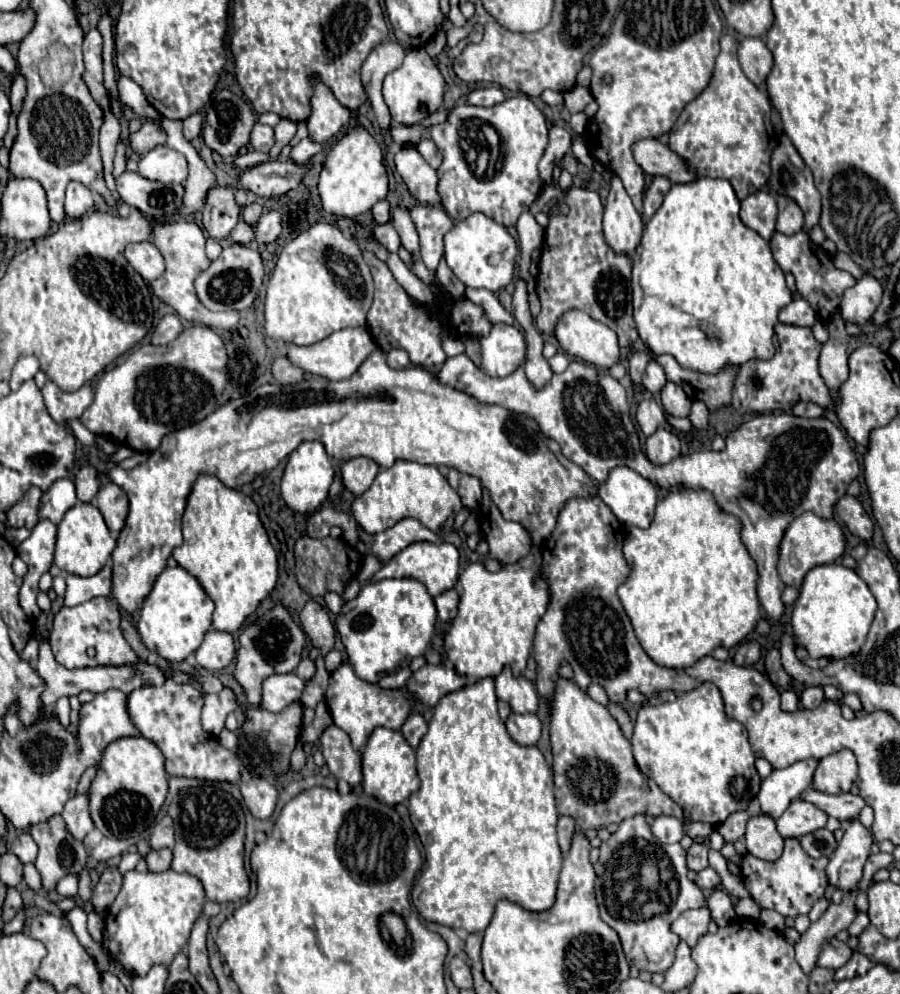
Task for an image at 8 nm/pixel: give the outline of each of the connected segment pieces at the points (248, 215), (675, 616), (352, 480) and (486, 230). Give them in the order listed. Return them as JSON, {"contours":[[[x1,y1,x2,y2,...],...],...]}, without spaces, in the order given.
{"contours":[[[253,202,253,204,247,204,243,208,243,220,249,224,249,226,255,226,259,222,259,216,263,214,263,206,259,202]],[[681,488,671,490,655,508,655,518,647,530,631,528,623,546,631,576,619,586,619,600,633,624,643,650,661,666,687,668,715,648,733,648,761,618,757,598,757,564,741,540,739,518,723,512,711,492]],[[351,458,343,464,343,484,355,496,363,494,375,480,379,466,371,458]],[[479,212,457,222,453,230,445,234,445,260,453,274,469,288,485,288,497,292,511,284,515,276,517,254,517,242,507,232,507,228]]]}

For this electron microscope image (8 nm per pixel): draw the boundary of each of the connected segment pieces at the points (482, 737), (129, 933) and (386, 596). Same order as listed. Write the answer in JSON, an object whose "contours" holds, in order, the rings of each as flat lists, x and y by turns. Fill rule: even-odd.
{"contours":[[[481,678,473,684,463,686,461,690,449,692,447,696,443,696,439,700,439,704,433,710,433,718,429,722,429,732,423,736,419,748,417,748,417,772,421,778,421,788,409,798,409,814,411,814,411,822,421,838,421,844,425,848,425,860,427,866,423,870,423,874,417,878,413,892,411,892,411,900,415,904,415,908,419,910,419,914,427,920,427,922,435,922,441,926,449,926,453,930,457,928,465,928,467,932,481,932,489,926,491,918,493,918,493,910,495,904,499,900,509,900,519,904,521,908,529,910,529,912,545,912,553,906,555,902,555,890,557,890,557,880,559,880,559,872,561,872,561,848,557,844,557,810,555,810,555,798,553,798,553,784,551,784,551,770,549,764,545,762,541,750,537,746,519,746,507,732,503,720,497,714,497,696,495,696,495,682,493,678]],[[137,870,125,872,123,888,109,912,109,916,115,916,117,922,113,940,119,944,121,964,137,976,145,976,155,964,169,966,175,954,185,948,191,928,203,910,203,904,203,884,191,874,179,874,175,870,159,874,141,874]],[[413,578,367,582,359,596,347,602,337,616,337,630,349,654,349,662,361,680,377,682,379,676,395,672,415,656,423,656,435,632,437,610,427,588]]]}

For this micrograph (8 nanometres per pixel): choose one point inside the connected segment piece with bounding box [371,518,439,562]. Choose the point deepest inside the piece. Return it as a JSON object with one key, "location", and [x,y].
{"location":[385,544]}

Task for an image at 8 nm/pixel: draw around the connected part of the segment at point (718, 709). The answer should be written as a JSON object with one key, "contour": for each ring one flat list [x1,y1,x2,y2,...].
{"contour":[[705,682,695,690,683,692,673,702,661,702,655,706,645,704,637,712,631,744,633,744,633,756,641,772,651,780,655,780,655,784,675,804,679,804,693,820,719,826,733,812,745,810,759,792,761,778,755,770,755,754,749,746,747,730,743,728,743,724,739,724,737,720,731,720,725,714,721,692,715,684]]}

